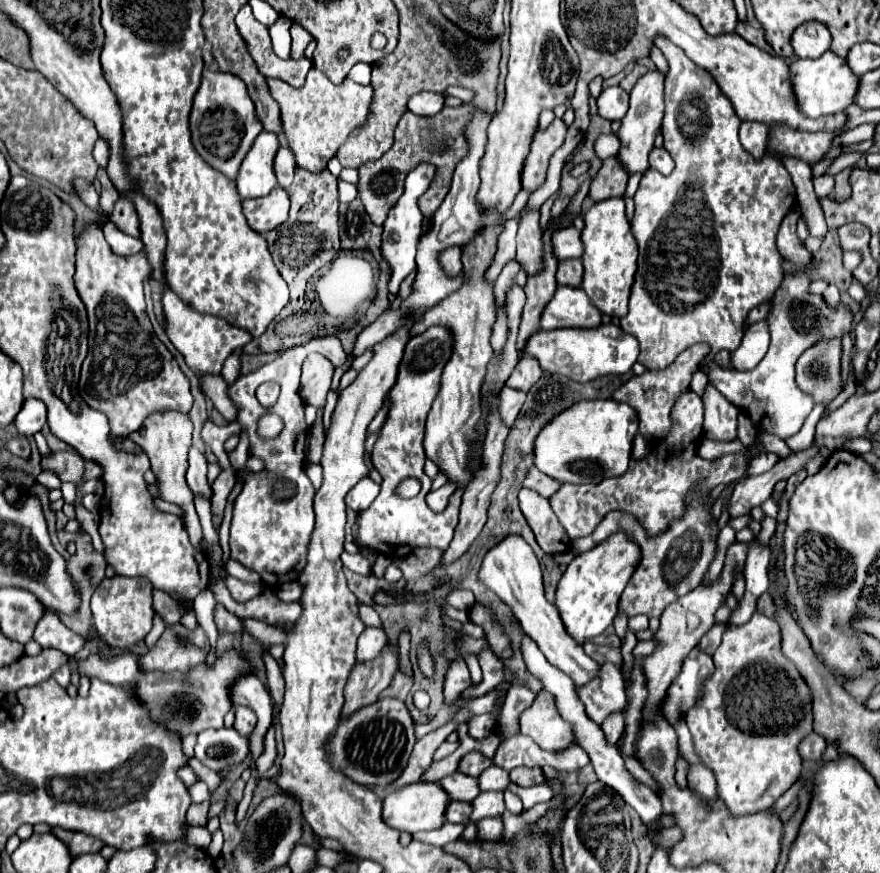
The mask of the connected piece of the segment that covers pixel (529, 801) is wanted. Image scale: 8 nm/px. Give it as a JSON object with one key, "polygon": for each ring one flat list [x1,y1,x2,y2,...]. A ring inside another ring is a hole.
{"polygon":[[546,782,530,788,522,788,515,783,510,783,508,790,520,797,525,810,532,808,535,804,547,802,553,797,552,790]]}

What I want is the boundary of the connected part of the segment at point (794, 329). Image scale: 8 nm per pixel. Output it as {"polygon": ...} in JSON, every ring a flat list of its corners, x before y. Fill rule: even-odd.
{"polygon":[[806,269,804,275,794,273,784,277,780,289,774,295,772,311,768,315,770,335,772,335,770,349,754,371,742,373,736,369,722,369,715,361,710,362,710,383,730,403,744,409,744,413,754,420,755,427,762,425,762,431,774,433,782,439,796,435,814,407,812,399,808,399,808,395,804,395,794,383,796,359,812,343,816,343,816,339,842,337,844,331,850,331,852,327,852,313,846,309,846,305,832,309,822,299,822,295,810,295,808,293,810,281,812,281,810,269]]}

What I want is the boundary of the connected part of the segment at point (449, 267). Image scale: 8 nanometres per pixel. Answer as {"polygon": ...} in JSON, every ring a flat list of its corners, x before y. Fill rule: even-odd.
{"polygon":[[452,247,442,255,442,265,444,265,448,275,456,277,462,271,462,261,460,259,462,259,462,251,458,247]]}

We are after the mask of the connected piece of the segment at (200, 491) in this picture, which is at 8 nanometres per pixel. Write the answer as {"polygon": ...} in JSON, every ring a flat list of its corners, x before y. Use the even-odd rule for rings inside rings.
{"polygon":[[190,447,190,453,188,453,186,481,196,495,204,495,206,499,212,497,212,489,206,481,206,457,196,447]]}

